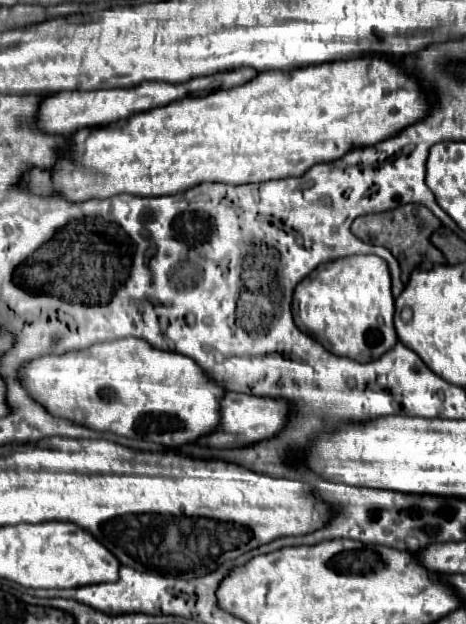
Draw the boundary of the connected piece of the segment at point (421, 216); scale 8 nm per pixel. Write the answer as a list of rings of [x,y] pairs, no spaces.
[[[406,204],[406,206],[392,208],[382,214],[368,214],[368,216],[356,218],[352,222],[352,234],[358,236],[362,242],[380,244],[380,246],[388,248],[392,252],[392,256],[398,260],[400,270],[402,270],[402,280],[406,282],[410,272],[418,266],[418,254],[432,262],[444,262],[442,252],[438,248],[434,248],[428,240],[430,232],[432,232],[430,226],[438,226],[438,218],[428,208],[424,208],[422,204]]]

